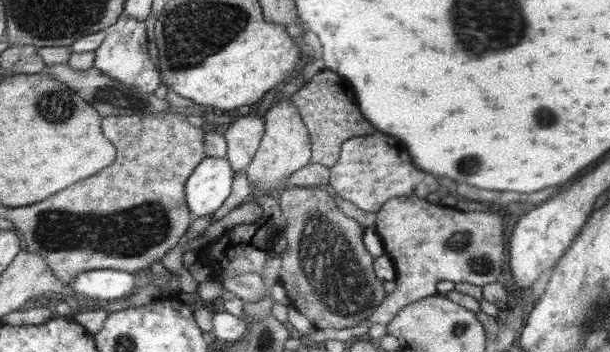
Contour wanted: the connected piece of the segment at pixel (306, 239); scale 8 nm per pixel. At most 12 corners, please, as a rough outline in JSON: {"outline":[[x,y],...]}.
{"outline":[[325,187],[285,190],[278,280],[315,328],[386,301],[363,229]]}

